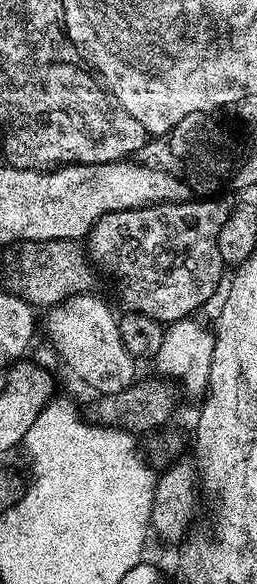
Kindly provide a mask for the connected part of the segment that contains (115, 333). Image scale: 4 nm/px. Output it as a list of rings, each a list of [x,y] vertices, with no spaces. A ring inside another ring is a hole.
[[[98,294],[73,296],[49,309],[46,316],[46,336],[58,356],[95,393],[107,396],[122,392],[135,383],[136,361],[124,350],[118,329],[119,317],[98,297]]]

